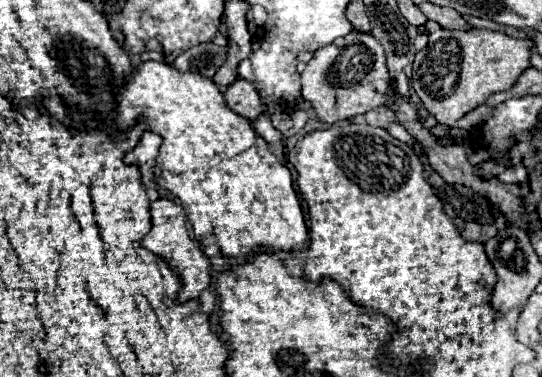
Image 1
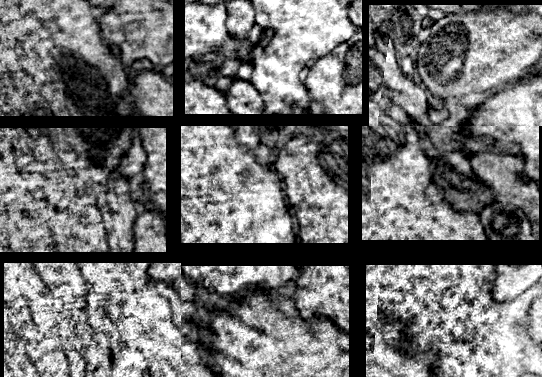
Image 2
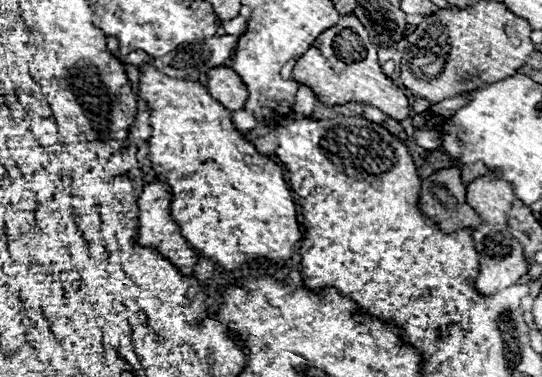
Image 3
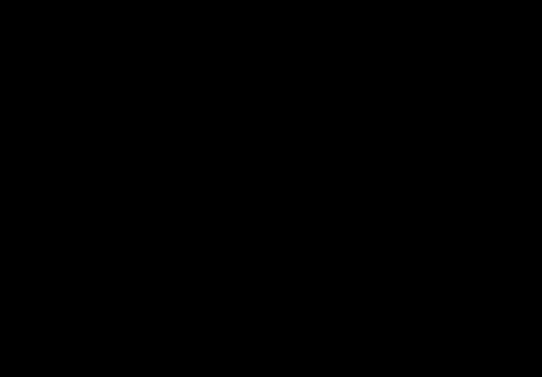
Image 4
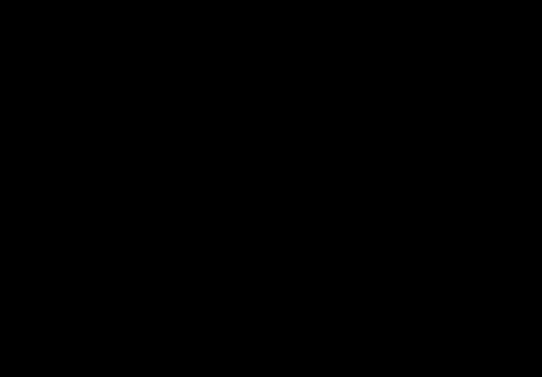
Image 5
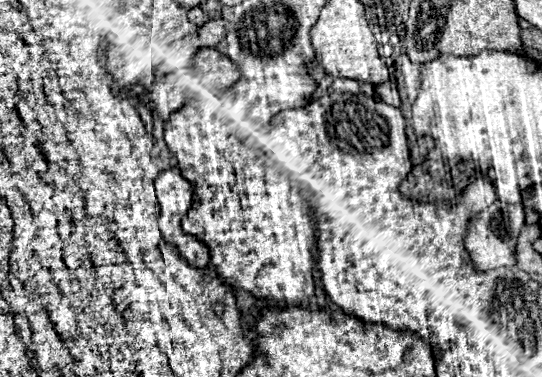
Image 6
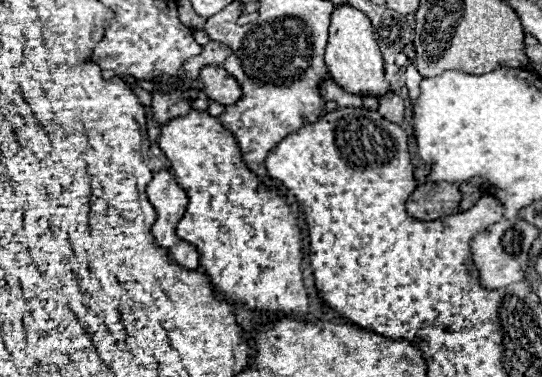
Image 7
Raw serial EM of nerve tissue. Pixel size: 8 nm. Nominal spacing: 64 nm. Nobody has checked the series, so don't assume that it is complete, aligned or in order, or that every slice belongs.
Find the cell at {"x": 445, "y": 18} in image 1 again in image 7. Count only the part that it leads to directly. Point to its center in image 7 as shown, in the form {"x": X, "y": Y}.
{"x": 406, "y": 2}

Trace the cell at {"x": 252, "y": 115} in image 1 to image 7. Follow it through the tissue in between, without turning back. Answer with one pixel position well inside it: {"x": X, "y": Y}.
{"x": 221, "y": 88}

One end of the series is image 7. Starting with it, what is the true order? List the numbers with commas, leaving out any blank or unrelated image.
7, 6, 3, 2, 1

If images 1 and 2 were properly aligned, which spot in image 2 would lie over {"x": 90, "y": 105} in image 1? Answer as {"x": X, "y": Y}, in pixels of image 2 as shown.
{"x": 83, "y": 111}

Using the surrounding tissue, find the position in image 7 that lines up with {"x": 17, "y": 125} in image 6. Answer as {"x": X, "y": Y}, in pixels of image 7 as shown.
{"x": 8, "y": 106}

